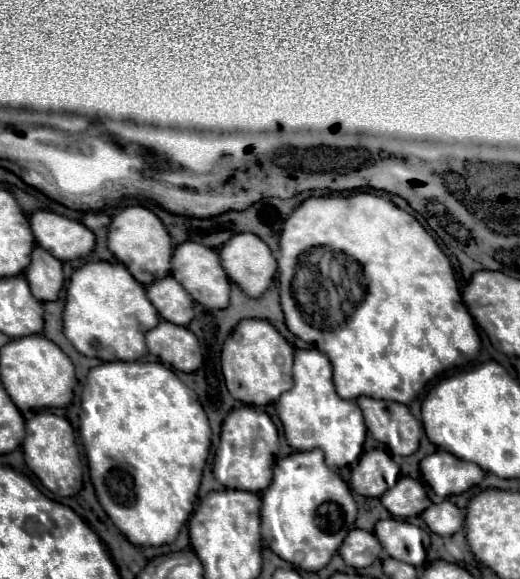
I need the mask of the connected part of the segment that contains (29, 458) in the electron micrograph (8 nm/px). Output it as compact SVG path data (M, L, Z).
M36 413L26 423L26 439L22 443L26 465L42 485L57 497L71 497L82 489L82 461L74 443L74 431L68 419L54 413Z

